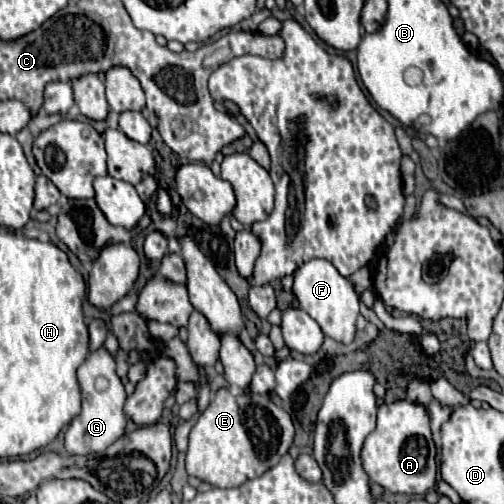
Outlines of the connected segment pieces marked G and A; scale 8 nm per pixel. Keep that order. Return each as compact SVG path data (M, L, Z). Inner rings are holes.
M104 346L86 356L82 366L78 368L78 382L82 388L82 412L70 422L66 430L64 448L68 454L82 454L82 456L104 452L114 440L118 440L124 434L126 428L126 416L122 412L126 392L116 374L116 362Z
M410 400L382 404L378 408L378 426L362 446L362 466L370 482L398 494L426 494L436 482L436 446L430 434L430 418L424 406Z

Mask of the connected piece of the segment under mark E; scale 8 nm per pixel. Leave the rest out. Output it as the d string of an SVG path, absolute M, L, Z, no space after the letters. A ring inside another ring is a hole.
M222 388L216 392L210 406L200 412L198 422L190 432L186 470L190 476L200 478L214 488L236 488L274 468L274 464L278 464L292 446L294 434L296 430L290 414L276 406L268 396L234 396L228 388Z

